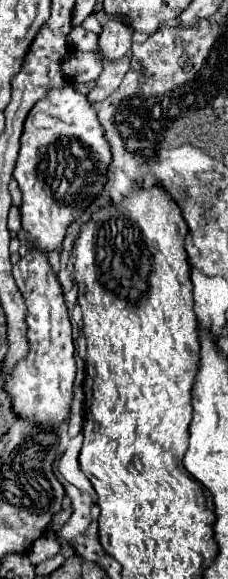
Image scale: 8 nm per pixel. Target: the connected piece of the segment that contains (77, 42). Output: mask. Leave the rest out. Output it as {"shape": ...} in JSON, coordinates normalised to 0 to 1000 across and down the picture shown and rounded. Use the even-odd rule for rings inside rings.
{"shape":[[[333,47],[311,55],[316,60],[298,60],[298,74],[325,85],[351,85],[351,88],[439,88],[430,64],[412,57],[377,54],[368,47]]]}

